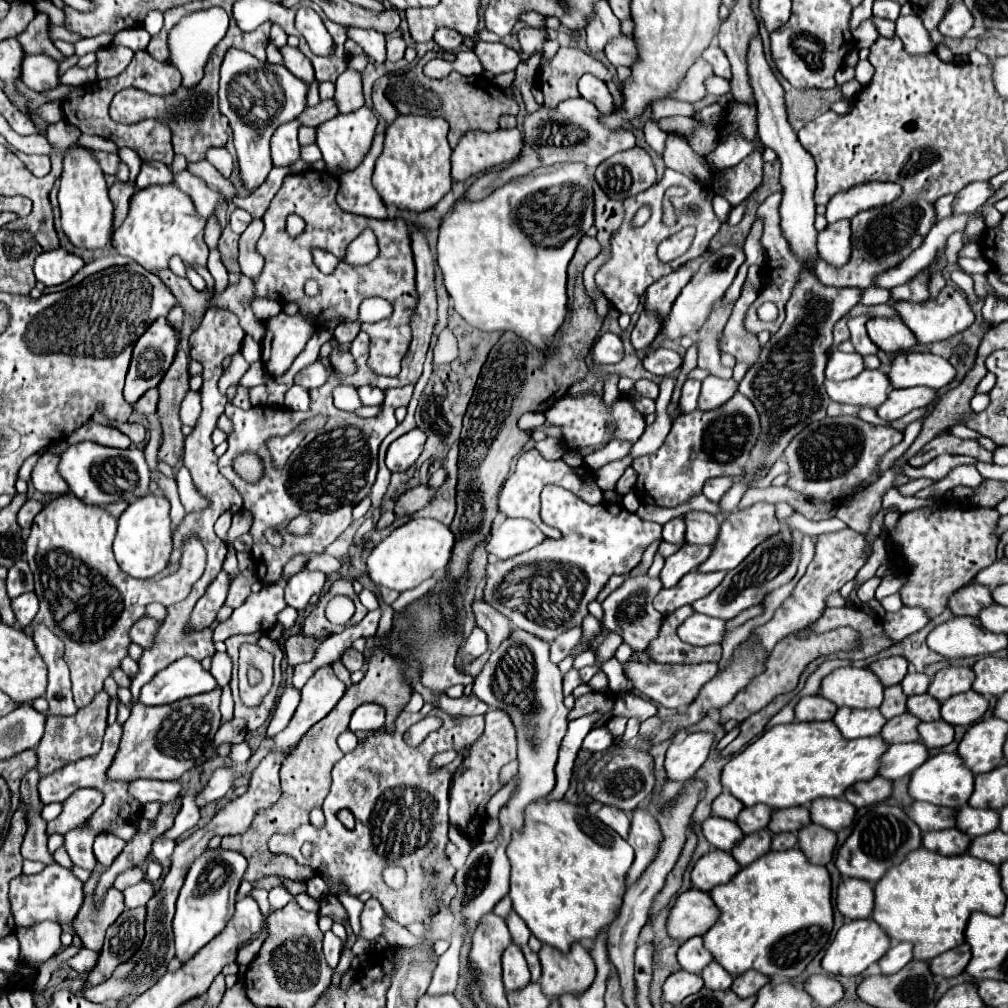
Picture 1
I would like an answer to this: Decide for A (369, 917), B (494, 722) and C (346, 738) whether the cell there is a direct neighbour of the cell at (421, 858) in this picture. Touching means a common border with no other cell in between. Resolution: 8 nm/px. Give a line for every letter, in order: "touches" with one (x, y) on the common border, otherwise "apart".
A: touches (381, 904)
B: touches (458, 767)
C: touches (353, 749)

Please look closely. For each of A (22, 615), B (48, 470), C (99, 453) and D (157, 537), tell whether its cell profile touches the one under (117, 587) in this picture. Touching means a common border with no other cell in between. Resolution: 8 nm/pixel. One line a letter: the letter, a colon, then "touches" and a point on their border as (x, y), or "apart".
A: touches (36, 612)
B: touches (59, 495)
C: touches (83, 501)
D: touches (116, 560)

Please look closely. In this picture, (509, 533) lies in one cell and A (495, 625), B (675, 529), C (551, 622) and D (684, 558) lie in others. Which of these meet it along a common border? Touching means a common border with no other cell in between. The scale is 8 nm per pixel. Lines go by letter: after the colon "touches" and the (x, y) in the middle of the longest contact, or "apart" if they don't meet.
A: apart
B: apart
C: touches (523, 551)
D: apart

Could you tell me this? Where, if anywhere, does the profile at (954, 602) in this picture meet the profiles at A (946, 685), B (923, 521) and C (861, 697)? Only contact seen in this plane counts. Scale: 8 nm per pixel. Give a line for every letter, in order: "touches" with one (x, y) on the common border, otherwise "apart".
A: apart
B: touches (955, 591)
C: apart

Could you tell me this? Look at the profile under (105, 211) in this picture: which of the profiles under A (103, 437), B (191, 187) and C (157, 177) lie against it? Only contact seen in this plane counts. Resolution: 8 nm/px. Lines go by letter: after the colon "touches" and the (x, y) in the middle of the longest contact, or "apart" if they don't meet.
A: apart
B: apart
C: apart

